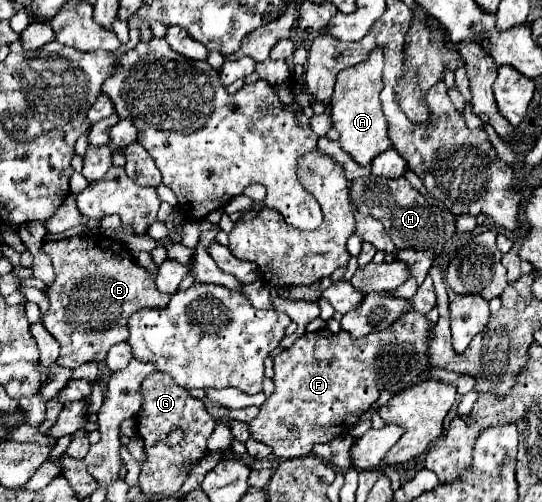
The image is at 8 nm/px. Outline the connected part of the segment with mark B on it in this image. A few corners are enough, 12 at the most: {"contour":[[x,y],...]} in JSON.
{"contour":[[48,242],[56,364],[104,362],[132,312],[168,306],[126,246]]}

